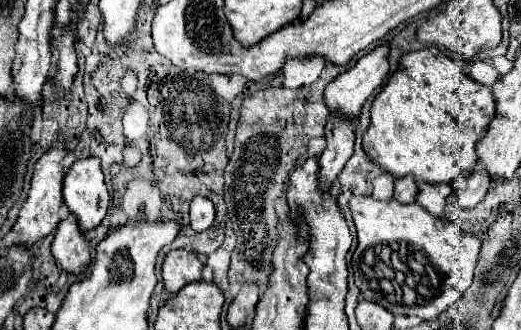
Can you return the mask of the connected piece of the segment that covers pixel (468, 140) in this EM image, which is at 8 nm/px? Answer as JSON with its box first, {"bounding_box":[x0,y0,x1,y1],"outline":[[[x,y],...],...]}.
{"bounding_box":[362,47,496,203],"outline":[[[426,47],[402,55],[400,69],[392,73],[384,89],[372,101],[370,125],[364,133],[362,147],[376,165],[396,177],[394,199],[398,203],[414,203],[418,193],[416,183],[450,183],[458,177],[468,177],[476,169],[476,143],[486,135],[486,129],[490,127],[494,115],[496,103],[492,89],[470,79],[456,59],[444,55],[436,47]]]}

